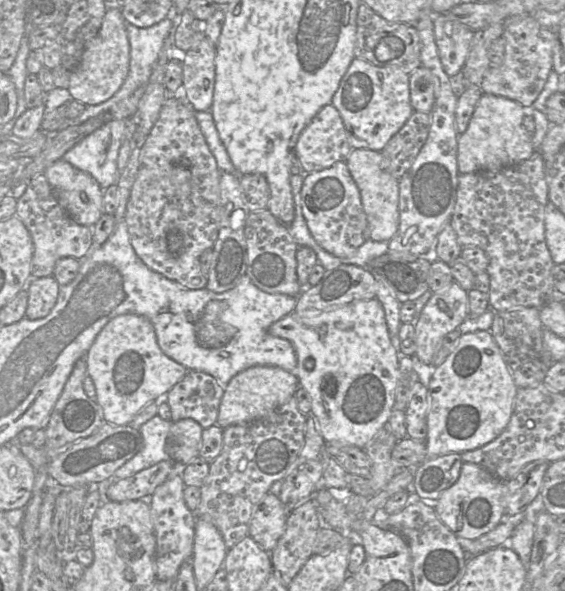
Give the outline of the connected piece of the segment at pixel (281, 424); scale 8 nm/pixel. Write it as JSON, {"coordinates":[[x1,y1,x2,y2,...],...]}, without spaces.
{"coordinates":[[293,395,262,418,223,429,221,453,210,463,208,476,200,487,200,504,193,513,196,519,205,519,218,529,228,549,249,535,254,507,273,482,283,480,289,473,304,446,306,419]]}

